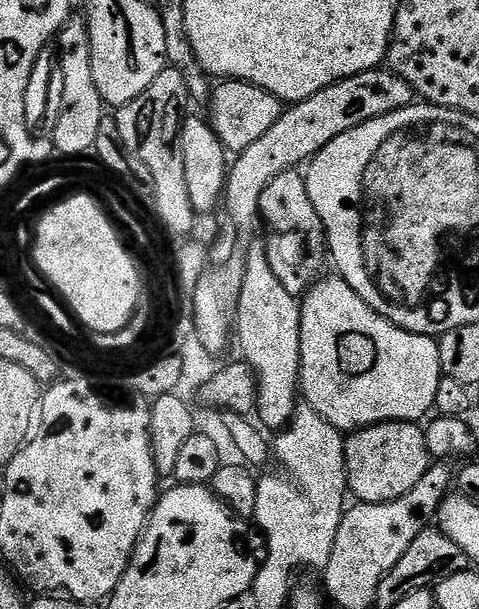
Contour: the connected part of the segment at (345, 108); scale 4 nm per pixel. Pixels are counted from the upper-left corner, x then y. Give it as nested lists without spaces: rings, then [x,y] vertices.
[[[380,68],[366,70],[357,76],[349,76],[345,80],[329,84],[329,88],[321,88],[321,92],[288,105],[277,124],[273,124],[273,128],[269,128],[269,132],[265,132],[261,140],[249,144],[249,148],[245,148],[230,163],[227,184],[221,195],[221,206],[227,209],[232,224],[241,233],[249,233],[251,218],[259,218],[259,201],[265,188],[269,188],[269,184],[280,172],[310,163],[330,142],[337,140],[337,136],[369,120],[410,106],[416,98],[413,87],[401,80],[401,76],[397,76],[392,70]]]

